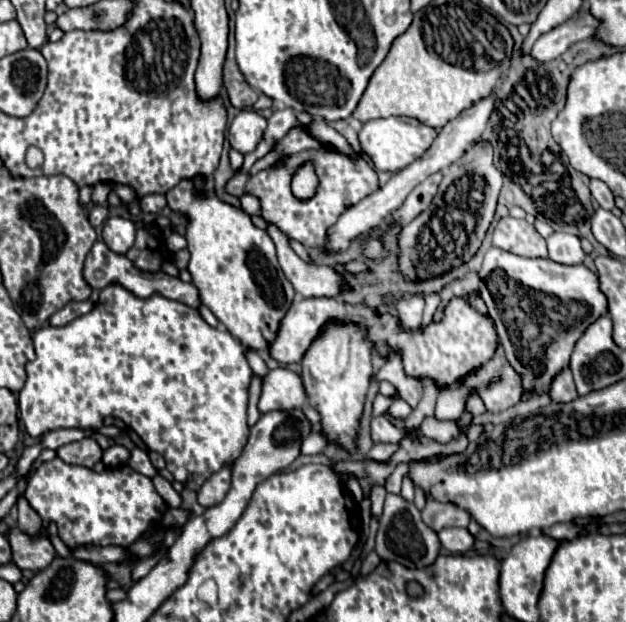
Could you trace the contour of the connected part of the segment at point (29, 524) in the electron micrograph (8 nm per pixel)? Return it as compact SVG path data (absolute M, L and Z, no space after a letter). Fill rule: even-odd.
M23 494L19 496L17 506L19 506L19 528L23 532L27 532L29 536L33 536L33 538L41 536L41 516L29 506L29 502L27 502L27 498Z

